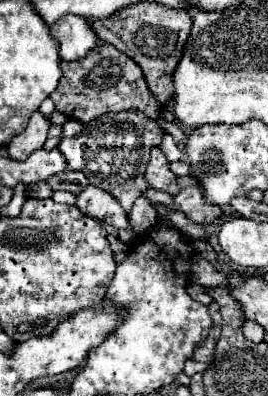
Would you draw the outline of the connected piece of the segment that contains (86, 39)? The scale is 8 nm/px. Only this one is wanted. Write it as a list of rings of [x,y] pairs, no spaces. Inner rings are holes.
[[[63,16],[51,26],[51,36],[59,42],[61,60],[79,60],[97,46],[99,38],[89,28],[87,20],[81,16]]]

